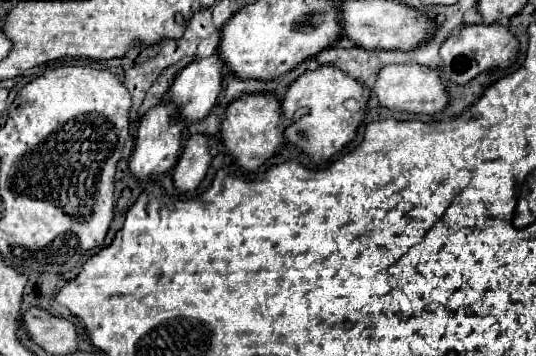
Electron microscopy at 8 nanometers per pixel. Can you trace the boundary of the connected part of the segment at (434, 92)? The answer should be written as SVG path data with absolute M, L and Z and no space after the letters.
M389 64L377 74L373 86L379 104L385 108L409 112L409 114L437 114L449 106L449 92L441 80L441 74L421 64Z

